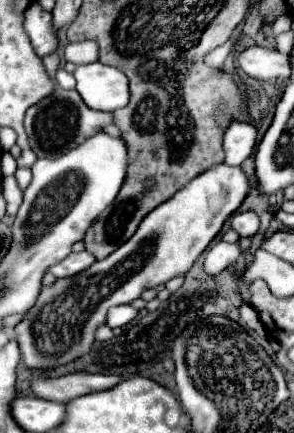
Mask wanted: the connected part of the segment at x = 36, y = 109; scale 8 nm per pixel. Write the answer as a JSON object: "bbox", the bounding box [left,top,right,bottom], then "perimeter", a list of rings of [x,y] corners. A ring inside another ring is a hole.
{"bbox":[25,89,111,157],"perimeter":[[[57,89],[51,97],[39,101],[37,105],[27,109],[25,115],[25,131],[29,137],[31,149],[37,157],[59,157],[65,151],[81,145],[85,139],[99,133],[105,125],[111,125],[111,113],[89,109],[77,91]]]}

